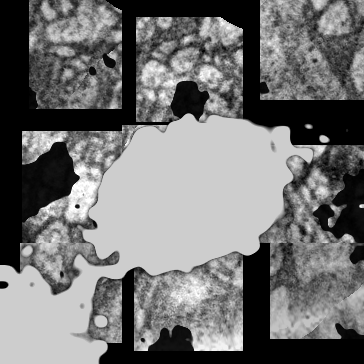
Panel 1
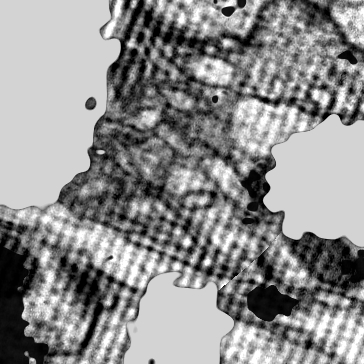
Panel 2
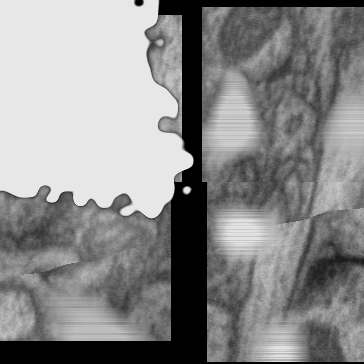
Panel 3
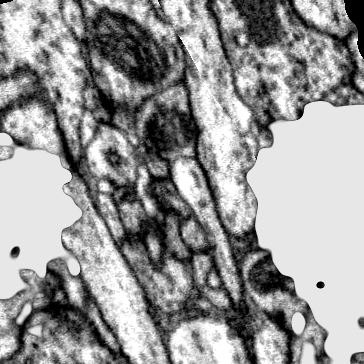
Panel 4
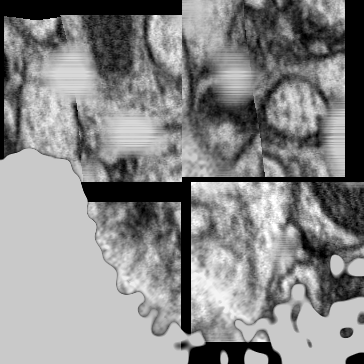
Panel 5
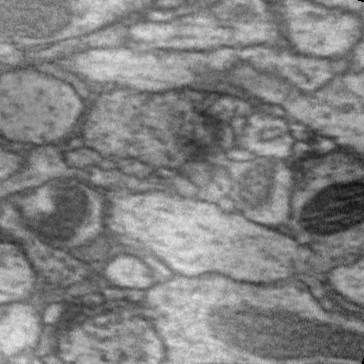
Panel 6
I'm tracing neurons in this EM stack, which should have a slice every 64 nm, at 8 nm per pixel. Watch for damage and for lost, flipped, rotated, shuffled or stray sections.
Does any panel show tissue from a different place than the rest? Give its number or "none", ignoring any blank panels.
1

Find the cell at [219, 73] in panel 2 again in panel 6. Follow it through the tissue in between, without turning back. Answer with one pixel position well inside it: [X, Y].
[126, 270]

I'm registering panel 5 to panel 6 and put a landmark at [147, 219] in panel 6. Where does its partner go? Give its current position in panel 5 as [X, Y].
[207, 31]

